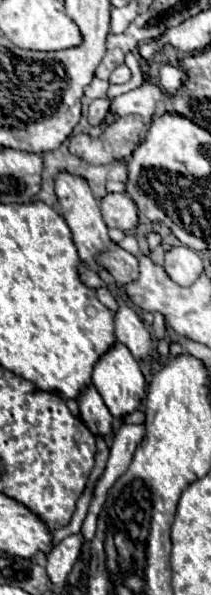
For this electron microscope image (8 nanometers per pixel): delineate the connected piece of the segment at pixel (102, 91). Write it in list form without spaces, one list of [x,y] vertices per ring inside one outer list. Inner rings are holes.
[[[93,77],[93,81],[85,87],[85,93],[89,93],[89,95],[91,95],[91,99],[105,97],[105,95],[107,95],[107,87],[109,87],[109,83],[107,83],[107,81]]]

